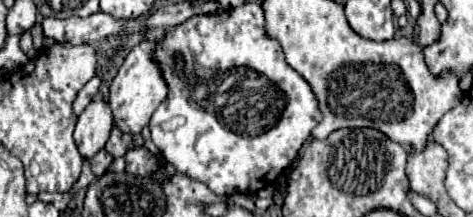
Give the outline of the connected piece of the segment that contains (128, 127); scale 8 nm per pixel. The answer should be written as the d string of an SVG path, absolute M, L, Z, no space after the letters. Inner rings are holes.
M142 39L136 47L130 49L130 53L126 55L124 63L118 69L118 75L114 77L112 85L110 85L110 107L114 113L114 121L122 131L128 133L140 133L152 113L156 111L156 107L166 99L168 95L168 85L162 77L162 69L158 67L158 61L154 59L154 51L158 49L158 41L156 39Z

